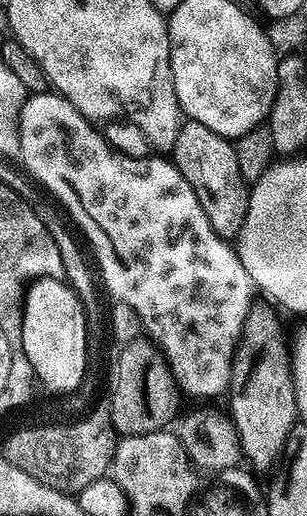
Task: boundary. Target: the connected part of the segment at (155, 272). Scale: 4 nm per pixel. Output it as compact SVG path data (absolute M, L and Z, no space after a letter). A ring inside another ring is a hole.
M32 93L25 98L20 110L22 164L27 165L31 174L43 173L51 182L63 181L99 229L96 231L114 242L127 263L127 270L131 270L131 278L135 278L135 294L131 294L131 302L139 306L136 314L143 322L146 337L161 351L180 391L191 398L226 395L232 389L236 355L244 340L245 320L256 301L256 286L232 243L217 236L213 224L209 224L201 200L197 200L193 188L189 188L189 180L181 176L174 162L163 156L134 158L131 154L118 154L91 126L94 126L92 119L73 108L73 104L60 94Z

